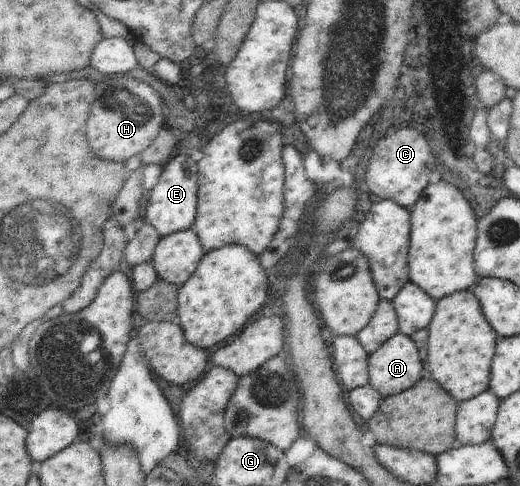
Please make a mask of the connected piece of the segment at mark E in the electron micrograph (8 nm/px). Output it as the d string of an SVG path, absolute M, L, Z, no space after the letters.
M179 155L168 164L165 164L158 183L149 193L147 204L147 221L155 227L161 238L192 229L197 214L198 193L197 162L190 155Z

